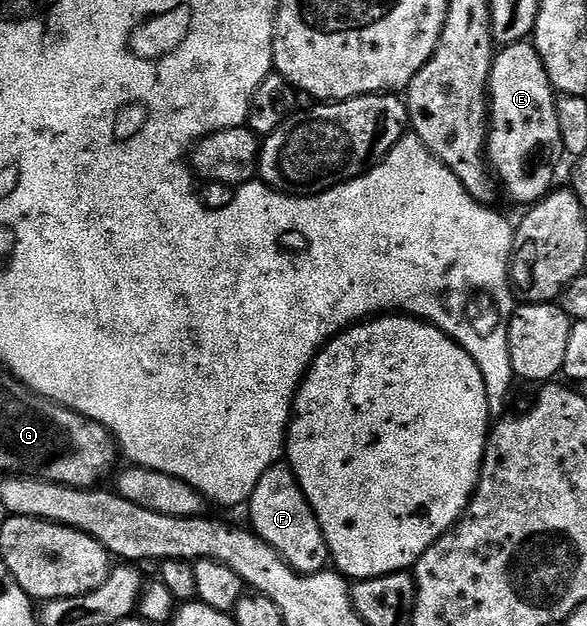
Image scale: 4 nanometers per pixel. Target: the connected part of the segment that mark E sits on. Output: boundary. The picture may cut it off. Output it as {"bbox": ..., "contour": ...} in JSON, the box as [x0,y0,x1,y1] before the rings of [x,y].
{"bbox":[486,42,560,206],"contour":[[[521,42],[501,47],[492,61],[492,73],[488,79],[488,138],[486,141],[486,159],[491,171],[498,177],[501,189],[508,191],[508,196],[516,204],[531,206],[543,200],[553,191],[552,184],[552,151],[560,144],[558,114],[556,113],[557,97],[552,84],[544,70],[544,64],[531,43]]]}

